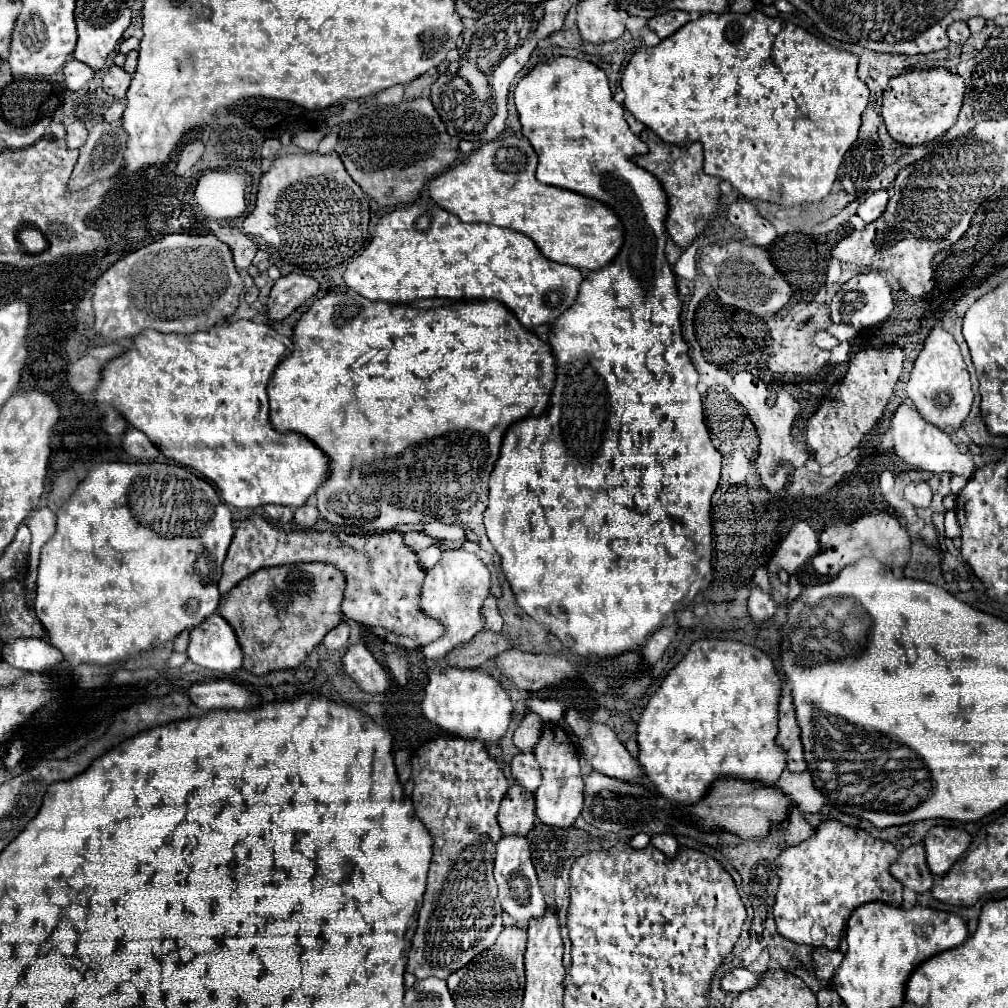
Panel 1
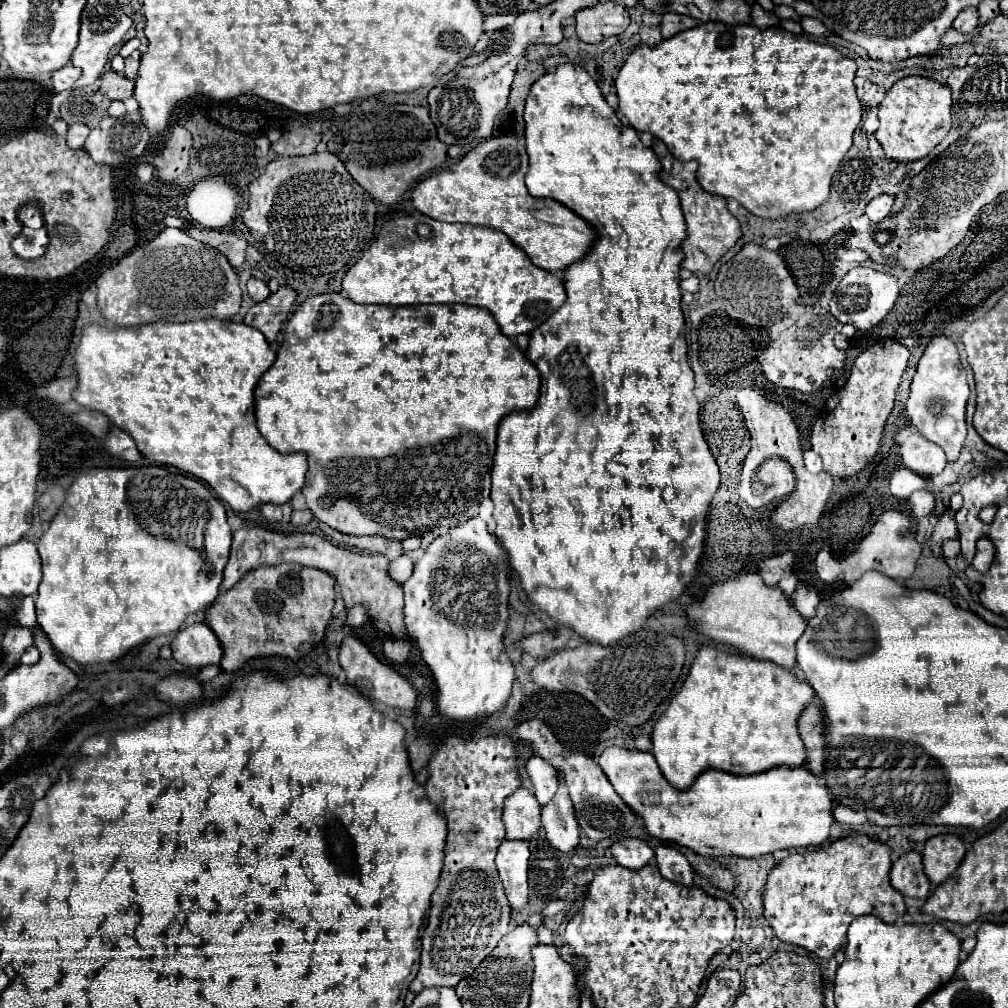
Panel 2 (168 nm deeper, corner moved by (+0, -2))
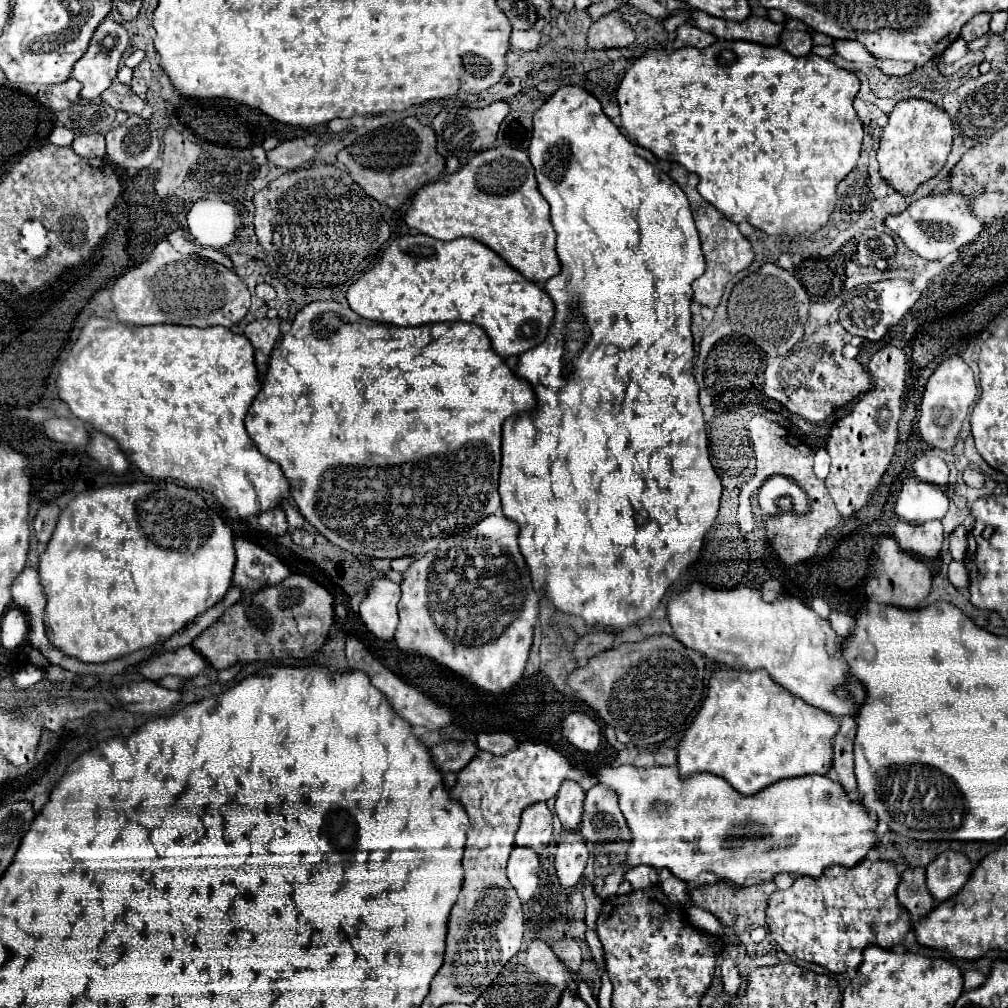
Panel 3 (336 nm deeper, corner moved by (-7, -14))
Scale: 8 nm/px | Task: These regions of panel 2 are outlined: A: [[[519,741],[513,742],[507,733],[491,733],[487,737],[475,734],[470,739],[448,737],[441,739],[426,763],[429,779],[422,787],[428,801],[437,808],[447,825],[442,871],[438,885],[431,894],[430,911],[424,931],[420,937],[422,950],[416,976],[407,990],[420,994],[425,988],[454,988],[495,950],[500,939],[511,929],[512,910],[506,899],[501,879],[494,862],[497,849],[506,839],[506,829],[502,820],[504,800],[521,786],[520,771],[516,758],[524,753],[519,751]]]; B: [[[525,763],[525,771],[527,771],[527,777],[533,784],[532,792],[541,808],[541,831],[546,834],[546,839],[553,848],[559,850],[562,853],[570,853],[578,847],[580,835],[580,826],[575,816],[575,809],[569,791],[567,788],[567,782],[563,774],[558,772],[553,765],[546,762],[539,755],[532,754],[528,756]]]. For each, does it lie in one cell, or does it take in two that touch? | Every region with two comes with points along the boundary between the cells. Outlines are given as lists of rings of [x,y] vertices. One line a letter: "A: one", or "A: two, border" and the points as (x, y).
A: one
B: two, border (558, 772), (556, 774), (556, 790), (542, 806)

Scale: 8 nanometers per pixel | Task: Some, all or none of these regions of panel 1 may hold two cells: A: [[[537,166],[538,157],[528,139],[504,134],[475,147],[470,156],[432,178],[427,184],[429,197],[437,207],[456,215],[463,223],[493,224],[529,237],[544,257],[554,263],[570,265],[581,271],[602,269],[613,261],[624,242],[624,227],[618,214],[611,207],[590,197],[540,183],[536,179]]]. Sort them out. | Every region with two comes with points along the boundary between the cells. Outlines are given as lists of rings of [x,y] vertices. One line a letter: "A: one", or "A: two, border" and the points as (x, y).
A: one

